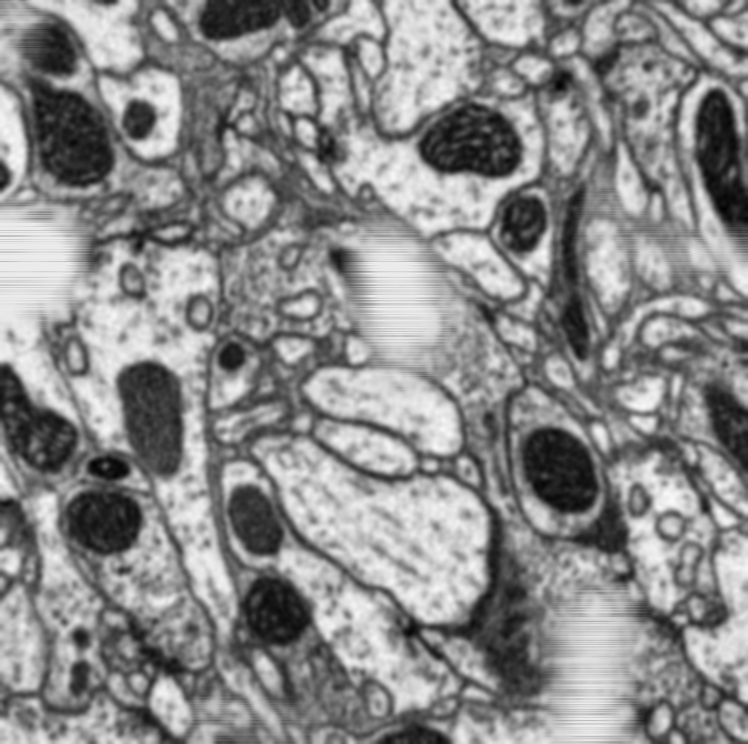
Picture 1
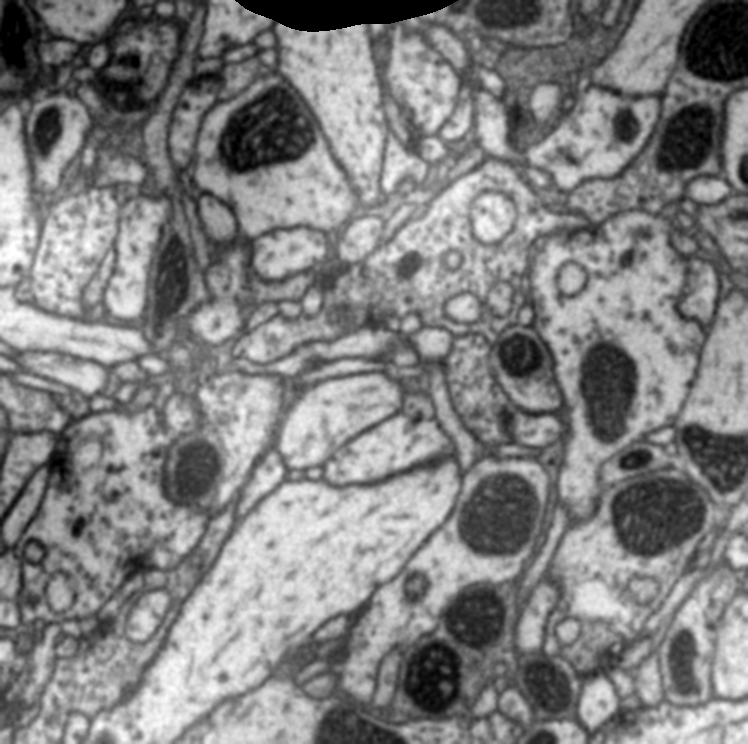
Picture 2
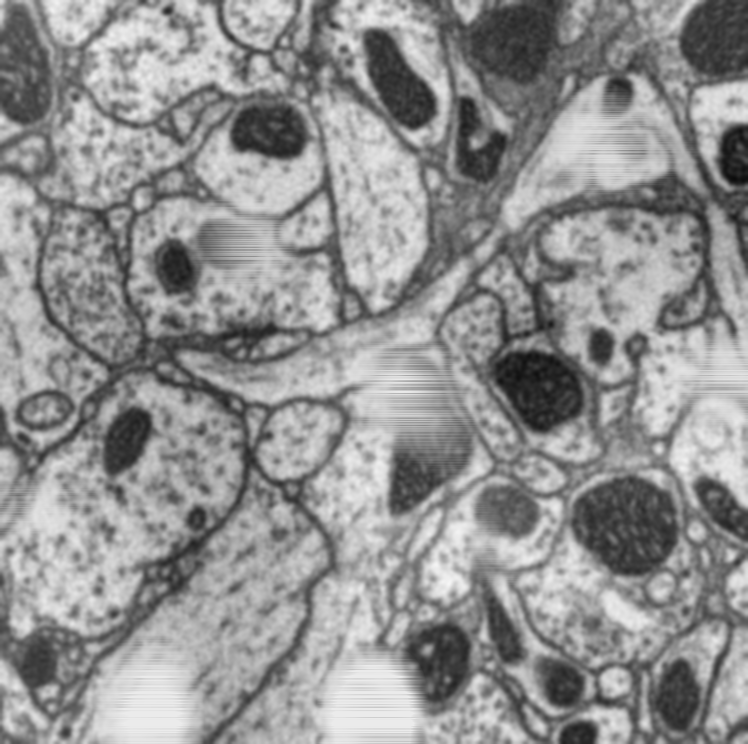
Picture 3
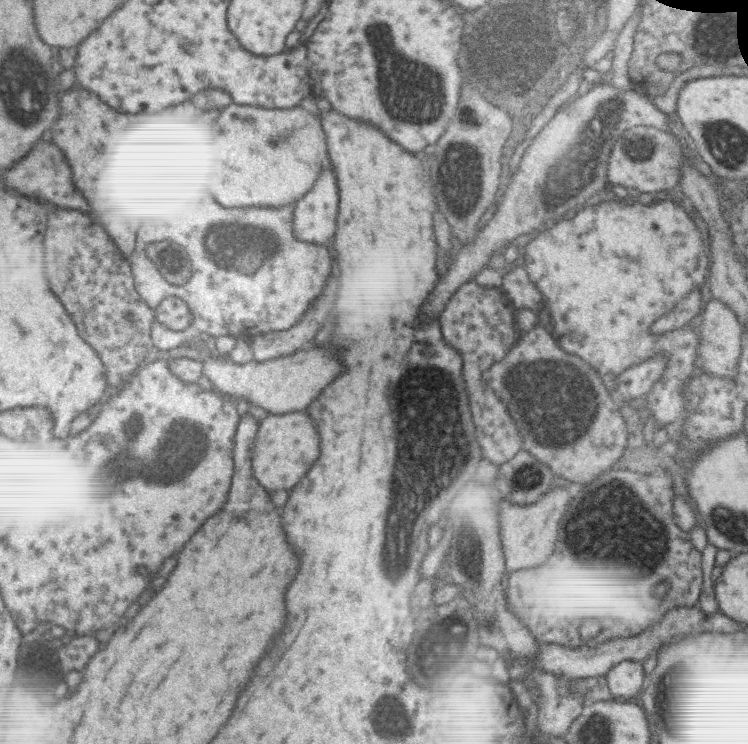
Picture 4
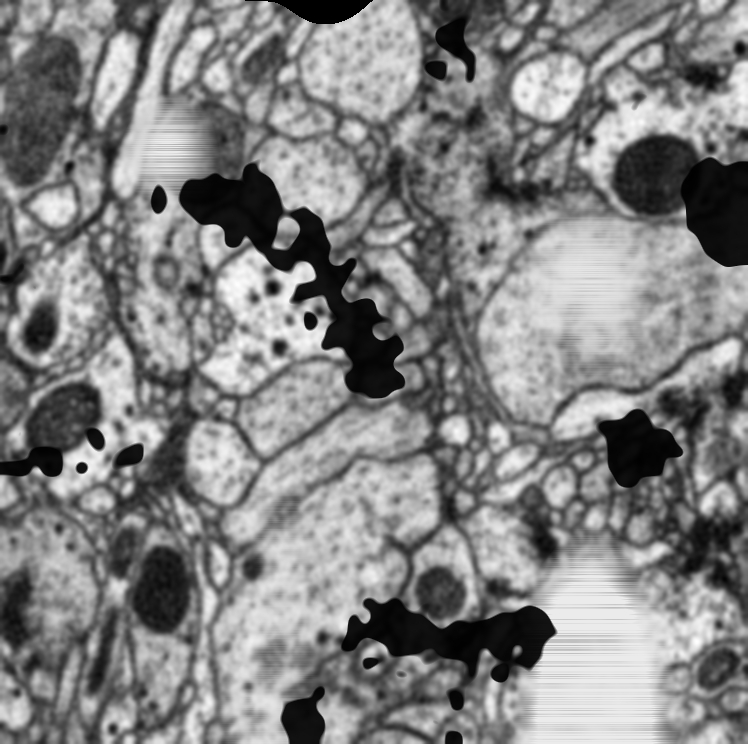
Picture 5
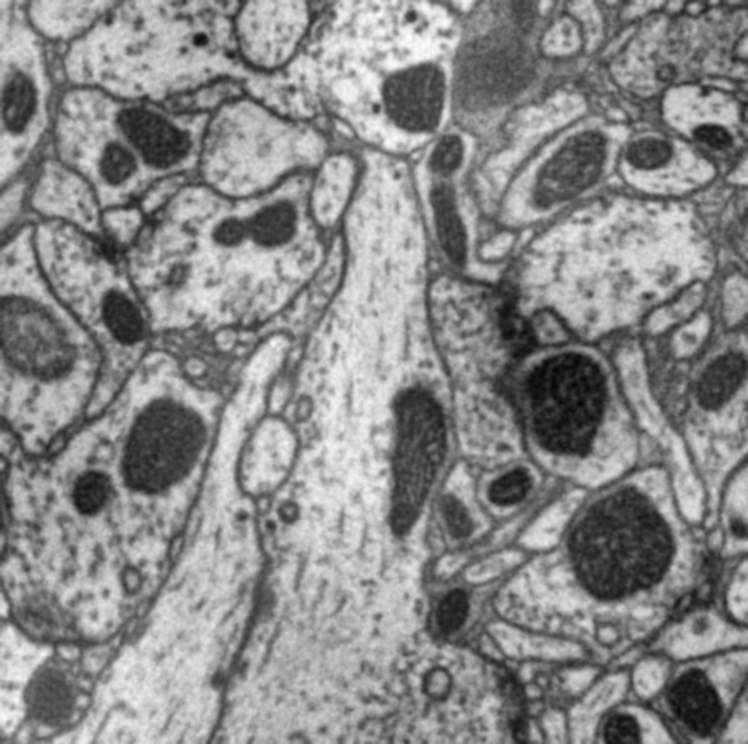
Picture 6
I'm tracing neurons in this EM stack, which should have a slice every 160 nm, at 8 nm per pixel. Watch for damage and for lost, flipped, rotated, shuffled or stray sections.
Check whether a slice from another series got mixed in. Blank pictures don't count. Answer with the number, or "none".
5

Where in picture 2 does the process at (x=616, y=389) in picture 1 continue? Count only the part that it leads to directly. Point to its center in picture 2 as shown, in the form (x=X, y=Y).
(x=90, y=378)

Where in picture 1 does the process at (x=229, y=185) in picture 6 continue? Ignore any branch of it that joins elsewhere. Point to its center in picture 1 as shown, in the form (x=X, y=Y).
(x=444, y=180)

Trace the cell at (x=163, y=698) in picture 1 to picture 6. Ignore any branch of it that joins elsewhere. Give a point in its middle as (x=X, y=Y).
(x=649, y=676)

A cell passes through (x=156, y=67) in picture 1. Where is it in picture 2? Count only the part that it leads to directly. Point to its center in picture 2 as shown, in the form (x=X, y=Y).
(x=604, y=131)

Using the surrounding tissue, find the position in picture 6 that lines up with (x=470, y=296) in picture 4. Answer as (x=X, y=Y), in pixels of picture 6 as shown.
(x=455, y=294)

